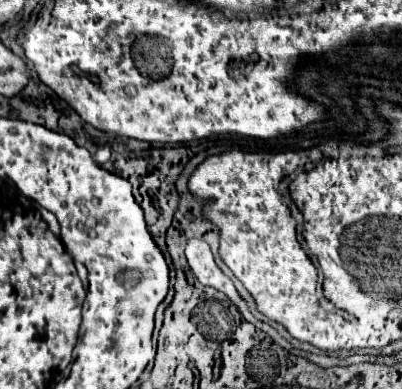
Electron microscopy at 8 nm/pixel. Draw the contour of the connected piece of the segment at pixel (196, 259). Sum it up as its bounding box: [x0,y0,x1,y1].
[186,239,282,341]

